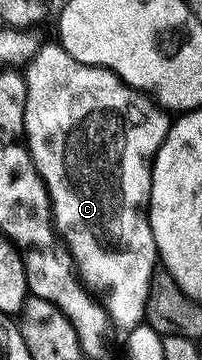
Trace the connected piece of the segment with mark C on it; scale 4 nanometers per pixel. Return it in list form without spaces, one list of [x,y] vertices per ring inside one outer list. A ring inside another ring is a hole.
[[[59,45],[42,46],[29,60],[25,77],[25,138],[37,172],[49,191],[53,226],[86,288],[105,307],[118,328],[142,326],[147,289],[159,267],[149,224],[153,159],[169,132],[170,112],[152,94],[125,83],[114,71],[80,63]]]

